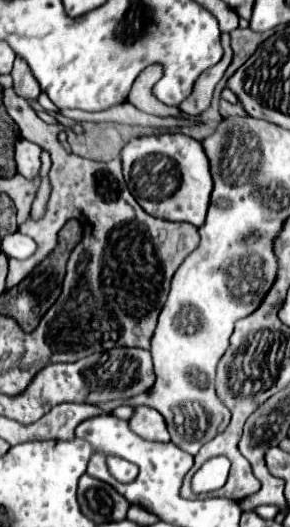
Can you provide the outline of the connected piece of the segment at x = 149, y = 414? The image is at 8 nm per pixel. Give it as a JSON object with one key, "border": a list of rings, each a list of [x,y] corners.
{"border":[[[135,407],[135,415],[129,419],[131,429],[147,439],[147,441],[169,441],[169,431],[165,427],[165,419],[151,407]]]}

